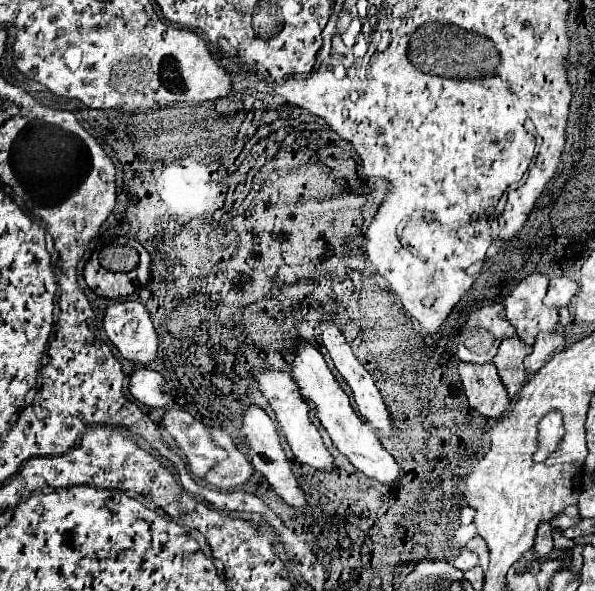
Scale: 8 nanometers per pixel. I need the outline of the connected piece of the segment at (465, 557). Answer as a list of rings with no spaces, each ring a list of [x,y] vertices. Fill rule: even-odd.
[[[464,551],[458,555],[458,559],[454,561],[454,567],[458,567],[460,571],[468,571],[472,567],[478,565],[478,555],[472,553],[472,551]]]

